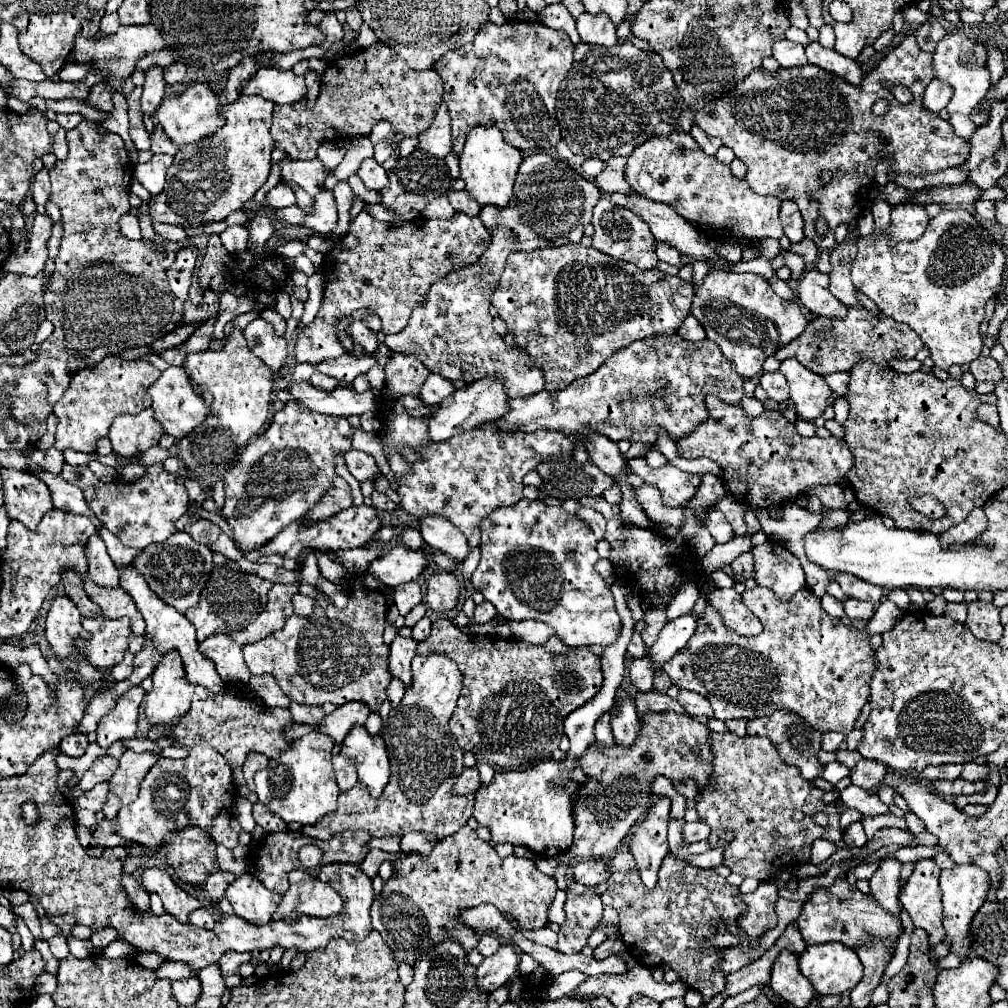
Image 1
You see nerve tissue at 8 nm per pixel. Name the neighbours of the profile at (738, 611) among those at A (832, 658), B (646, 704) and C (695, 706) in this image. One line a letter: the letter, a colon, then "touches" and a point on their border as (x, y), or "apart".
A: touches (748, 609)
B: apart
C: apart

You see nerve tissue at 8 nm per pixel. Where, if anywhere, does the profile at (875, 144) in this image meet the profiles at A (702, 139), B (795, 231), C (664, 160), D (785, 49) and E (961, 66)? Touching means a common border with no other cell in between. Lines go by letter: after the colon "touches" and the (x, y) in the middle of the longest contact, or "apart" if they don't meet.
A: touches (709, 134)
B: touches (799, 212)
C: touches (760, 194)
D: touches (793, 66)
E: touches (955, 132)

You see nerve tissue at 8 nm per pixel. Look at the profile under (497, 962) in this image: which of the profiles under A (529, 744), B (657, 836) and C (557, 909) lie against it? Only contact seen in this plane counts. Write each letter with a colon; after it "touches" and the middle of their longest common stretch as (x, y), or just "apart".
A: apart
B: apart
C: apart

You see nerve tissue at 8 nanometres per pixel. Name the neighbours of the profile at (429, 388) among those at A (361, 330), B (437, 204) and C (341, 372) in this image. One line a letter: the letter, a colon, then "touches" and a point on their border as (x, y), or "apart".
A: apart
B: apart
C: apart

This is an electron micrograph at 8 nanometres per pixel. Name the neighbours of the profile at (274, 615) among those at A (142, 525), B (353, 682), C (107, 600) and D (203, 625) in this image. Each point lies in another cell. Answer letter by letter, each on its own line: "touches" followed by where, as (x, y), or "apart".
A: apart
B: touches (270, 634)
C: apart
D: touches (256, 616)

